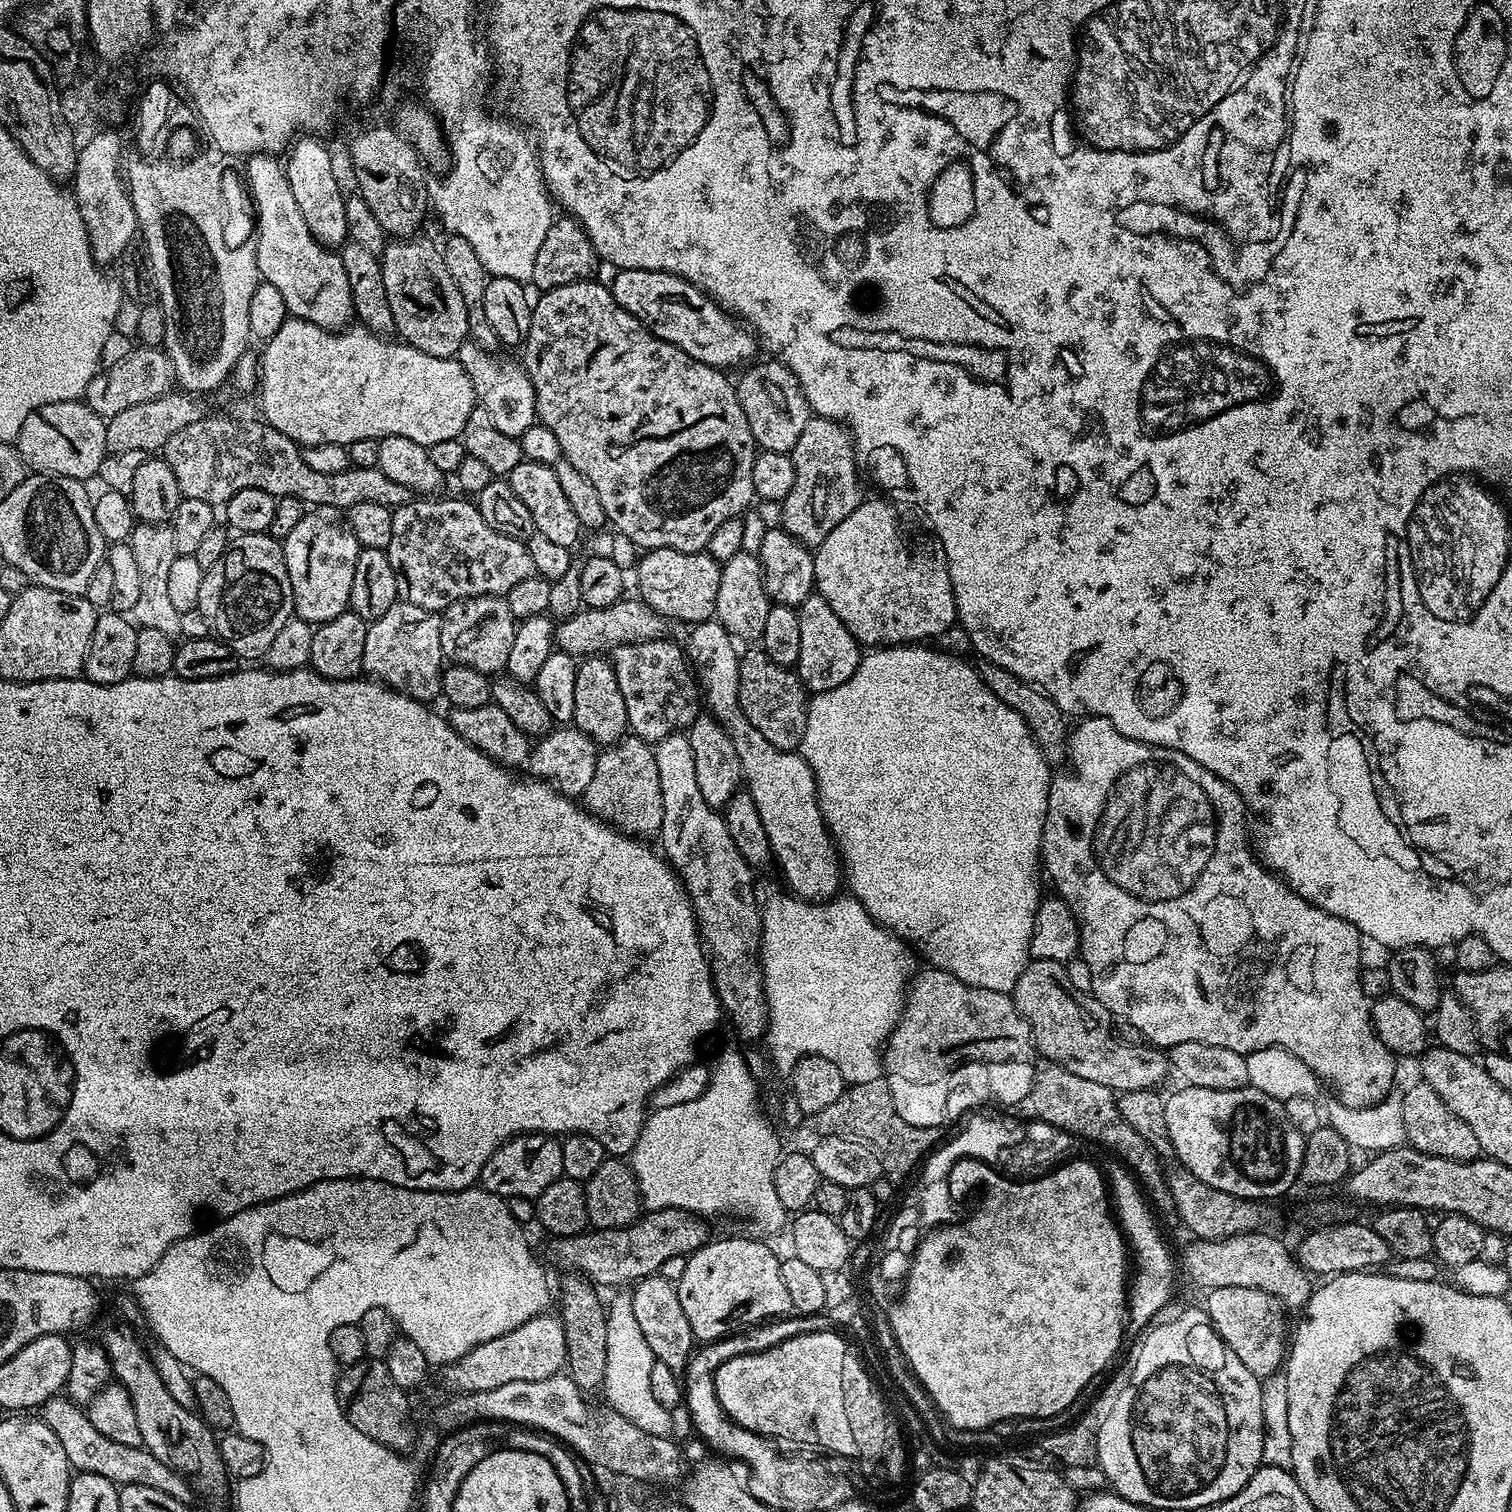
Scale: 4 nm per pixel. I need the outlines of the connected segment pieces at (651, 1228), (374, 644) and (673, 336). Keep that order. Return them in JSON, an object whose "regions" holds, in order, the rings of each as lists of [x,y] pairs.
{"regions":[[[[658,1208],[641,1215],[625,1228],[588,1230],[579,1236],[565,1236],[555,1241],[552,1260],[569,1273],[579,1274],[596,1286],[639,1282],[646,1276],[659,1273],[666,1258],[688,1256],[710,1239],[704,1229],[705,1221],[677,1208]]],[[[401,599],[382,618],[371,621],[366,634],[366,646],[362,649],[364,672],[389,688],[403,692],[412,700],[432,702],[435,696],[441,695],[440,683],[444,677],[446,661],[442,650],[442,634],[440,633],[440,616],[434,612],[422,610],[422,606],[414,606],[409,600]]],[[[621,268],[615,275],[610,280],[614,302],[641,320],[660,340],[670,342],[695,360],[721,370],[729,370],[735,364],[747,365],[757,359],[757,337],[689,280],[669,272],[641,268]]]]}

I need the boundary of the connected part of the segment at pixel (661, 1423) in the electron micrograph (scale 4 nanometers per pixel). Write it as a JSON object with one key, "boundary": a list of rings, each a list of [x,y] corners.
{"boundary":[[[631,1295],[616,1296],[606,1308],[608,1329],[606,1330],[606,1366],[602,1393],[609,1400],[611,1411],[622,1414],[622,1418],[630,1418],[634,1426],[642,1426],[646,1434],[668,1436],[668,1416],[670,1409],[654,1402],[654,1394],[650,1394],[650,1370],[657,1364],[650,1346],[646,1346],[646,1338],[642,1338],[642,1329],[638,1326],[638,1318],[634,1318],[634,1306]]]}

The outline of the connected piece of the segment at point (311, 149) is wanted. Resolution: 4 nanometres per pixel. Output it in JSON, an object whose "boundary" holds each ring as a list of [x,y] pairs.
{"boundary":[[[301,139],[287,153],[289,156],[288,160],[286,159],[286,171],[294,202],[298,202],[298,210],[302,210],[302,219],[306,221],[306,226],[310,226],[310,234],[314,234],[316,241],[325,248],[336,250],[349,239],[346,224],[346,192],[340,189],[340,180],[336,177],[331,154],[316,140],[319,139]]]}

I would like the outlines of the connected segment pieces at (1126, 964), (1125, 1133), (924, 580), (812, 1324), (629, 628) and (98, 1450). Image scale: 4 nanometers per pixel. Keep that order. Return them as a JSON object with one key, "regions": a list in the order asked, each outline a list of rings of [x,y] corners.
{"regions":[[[[1089,716],[1081,721],[1076,729],[1071,729],[1066,747],[1067,759],[1072,759],[1072,768],[1076,772],[1057,771],[1050,782],[1044,841],[1040,850],[1047,879],[1049,876],[1056,883],[1059,899],[1076,915],[1076,922],[1080,925],[1078,956],[1088,967],[1091,995],[1102,1002],[1113,1017],[1120,1019],[1121,1016],[1128,1020],[1129,1026],[1137,1028],[1148,1039],[1145,1041],[1149,1045],[1161,1050],[1182,1042],[1226,1046],[1226,1050],[1245,1054],[1263,1048],[1285,1048],[1290,1054],[1302,1058],[1317,1080],[1327,1087],[1329,1084],[1336,1091],[1337,1101],[1352,1108],[1372,1108],[1381,1104],[1393,1091],[1398,1060],[1376,1037],[1372,1025],[1370,1001],[1360,981],[1360,931],[1350,922],[1306,902],[1275,872],[1265,867],[1253,849],[1252,852],[1248,849],[1249,809],[1243,798],[1222,778],[1206,770],[1206,766],[1198,766],[1194,758],[1186,758],[1186,754],[1178,750],[1126,738],[1107,716]]],[[[1041,1059],[1039,1063],[1035,1065],[1029,1093],[1018,1105],[1019,1115],[1025,1120],[1046,1122],[1081,1141],[1093,1140],[1109,1148],[1120,1159],[1119,1163],[1132,1171],[1139,1191],[1147,1196],[1161,1225],[1179,1229],[1182,1223],[1174,1206],[1174,1194],[1170,1194],[1165,1169],[1160,1169],[1161,1157],[1148,1145],[1146,1138],[1142,1138],[1142,1134],[1138,1134],[1138,1130],[1134,1130],[1134,1126],[1122,1118],[1112,1089],[1098,1086],[1098,1082],[1090,1082],[1087,1078],[1078,1078],[1078,1074],[1070,1074],[1070,1070],[1058,1066],[1053,1060]]],[[[865,499],[849,516],[842,518],[842,522],[838,522],[830,534],[826,534],[826,542],[815,545],[815,591],[830,602],[830,610],[842,618],[842,626],[846,626],[846,630],[850,630],[861,645],[908,646],[913,642],[928,642],[931,636],[940,636],[951,624],[957,623],[950,574],[943,559],[920,556],[915,560],[912,557],[900,533],[896,512],[891,508],[893,505],[884,500]]],[[[800,1314],[795,1318],[797,1320],[792,1320],[793,1318],[776,1318],[771,1322],[761,1323],[751,1330],[744,1330],[739,1334],[729,1334],[723,1340],[705,1343],[701,1347],[704,1349],[701,1352],[699,1349],[692,1359],[688,1361],[686,1376],[696,1381],[690,1386],[687,1385],[686,1408],[688,1404],[688,1412],[692,1415],[692,1420],[696,1423],[696,1428],[700,1431],[701,1438],[710,1447],[717,1448],[720,1452],[725,1452],[725,1454],[720,1453],[725,1457],[732,1456],[728,1458],[731,1458],[733,1461],[739,1462],[743,1456],[748,1456],[748,1460],[752,1460],[752,1464],[756,1464],[756,1468],[780,1468],[780,1464],[776,1464],[776,1456],[772,1456],[772,1452],[760,1452],[759,1434],[740,1428],[733,1420],[729,1420],[724,1415],[722,1406],[716,1397],[716,1372],[724,1366],[727,1360],[735,1356],[745,1356],[748,1352],[761,1352],[802,1334],[818,1334],[819,1332],[829,1331],[830,1321],[823,1314],[815,1316]]],[[[621,598],[618,603],[605,608],[584,608],[569,620],[559,621],[554,628],[554,644],[559,651],[569,652],[577,658],[587,658],[607,653],[625,644],[642,640],[655,640],[665,635],[666,621],[639,598]]],[[[57,1394],[50,1397],[42,1406],[42,1419],[46,1426],[50,1426],[50,1430],[54,1430],[54,1434],[58,1434],[58,1442],[62,1442],[62,1450],[66,1450],[66,1458],[76,1472],[102,1474],[102,1478],[117,1486],[154,1486],[185,1502],[191,1501],[191,1496],[194,1496],[188,1481],[170,1466],[158,1462],[158,1458],[154,1458],[154,1454],[147,1448],[123,1444],[102,1434],[102,1430],[96,1430],[87,1411],[68,1399],[67,1395]]]]}

